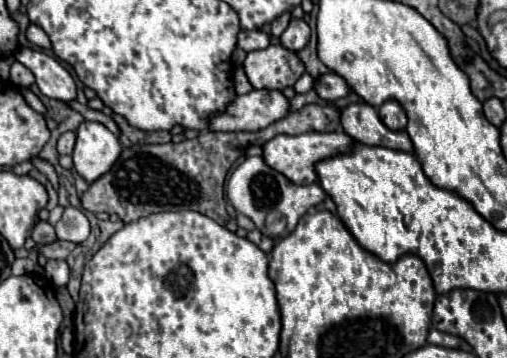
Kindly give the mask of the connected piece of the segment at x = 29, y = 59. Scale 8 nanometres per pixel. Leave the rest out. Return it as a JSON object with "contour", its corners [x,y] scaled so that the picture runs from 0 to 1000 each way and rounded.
{"contour":[[[43,134],[32,145],[32,168],[63,196],[63,207],[71,212],[71,235],[87,268],[122,285],[138,285],[150,274],[150,229],[110,162],[79,140]]]}

